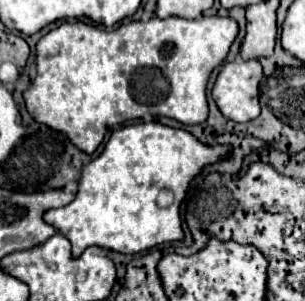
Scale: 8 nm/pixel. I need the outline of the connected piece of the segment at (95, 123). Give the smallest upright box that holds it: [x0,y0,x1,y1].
[23,16,237,154]

